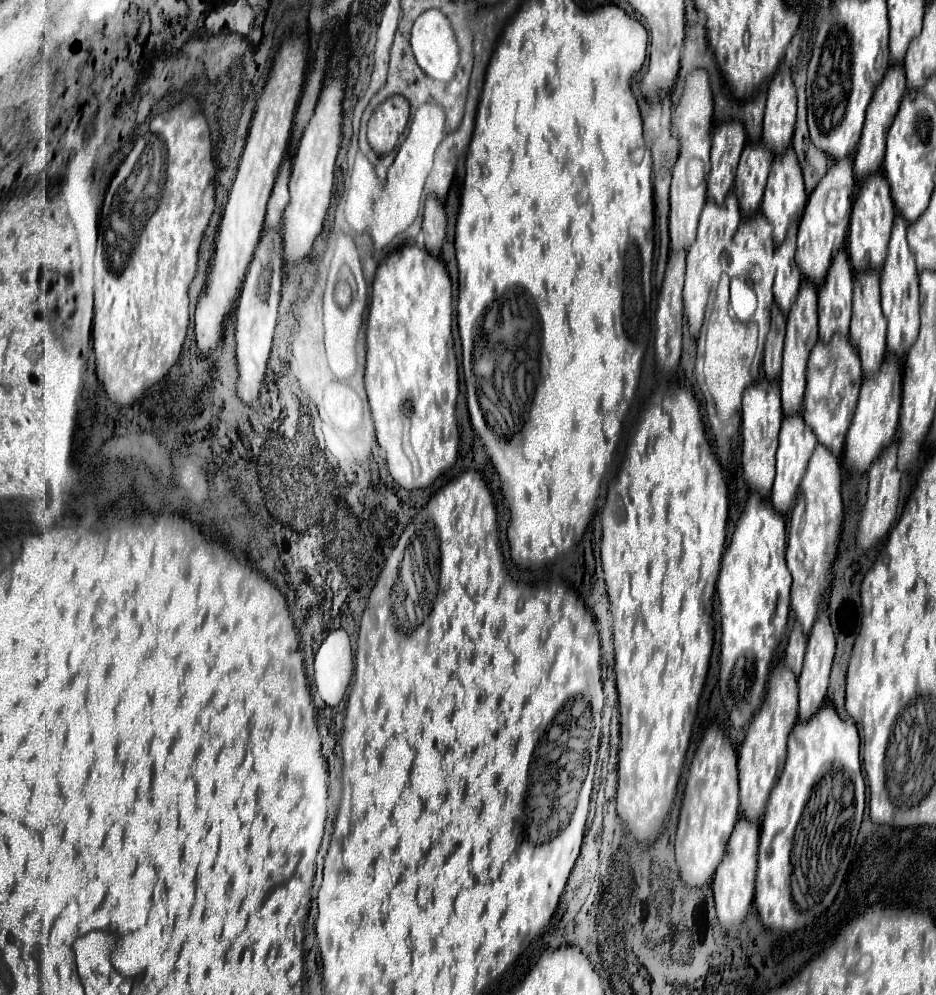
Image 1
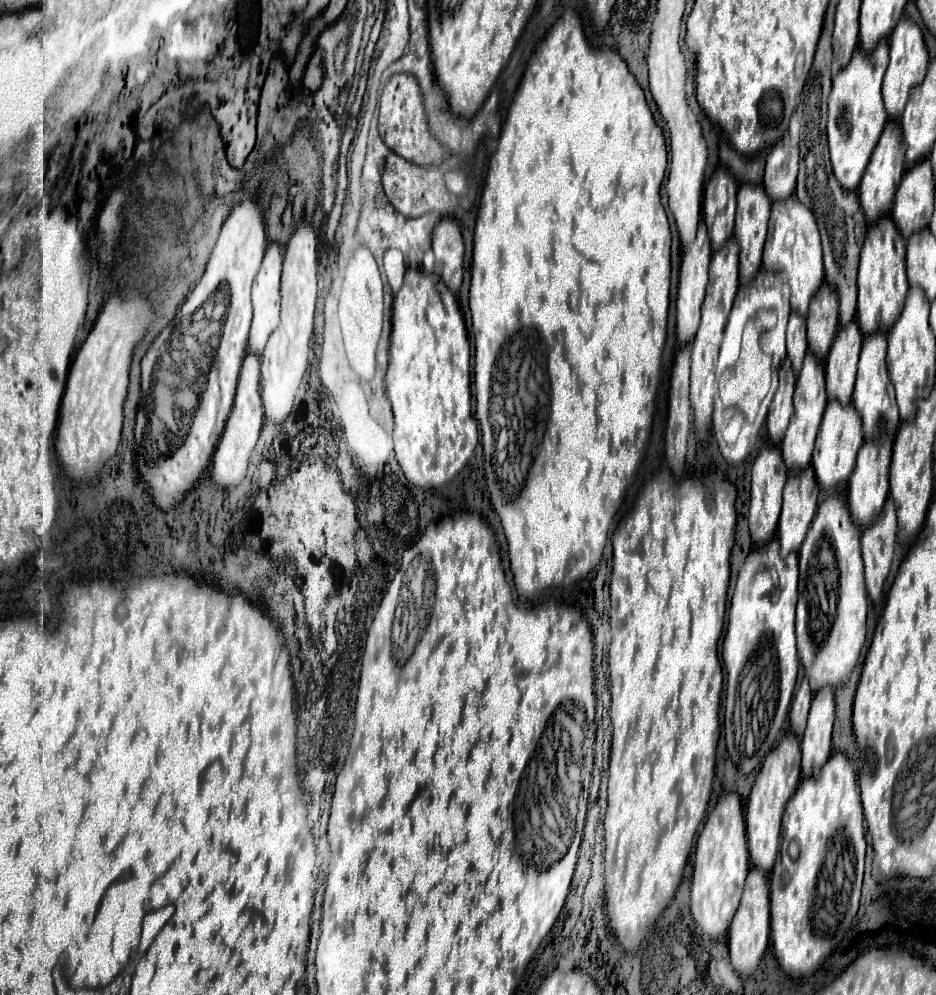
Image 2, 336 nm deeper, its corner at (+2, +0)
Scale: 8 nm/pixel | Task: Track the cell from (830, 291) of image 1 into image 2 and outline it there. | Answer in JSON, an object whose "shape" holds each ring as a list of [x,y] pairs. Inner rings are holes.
{"shape":[[[856,322],[846,324],[838,330],[832,348],[824,360],[826,368],[826,390],[830,400],[848,404],[856,380],[856,364],[862,346],[862,332]]]}

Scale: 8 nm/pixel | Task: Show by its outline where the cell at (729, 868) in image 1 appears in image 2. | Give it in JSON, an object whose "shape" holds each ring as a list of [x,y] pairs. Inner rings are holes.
{"shape":[[[756,866],[750,868],[748,880],[744,884],[744,894],[740,900],[740,908],[736,910],[736,916],[732,918],[730,930],[728,930],[728,950],[730,950],[730,962],[732,968],[738,974],[752,974],[758,968],[760,958],[766,952],[768,946],[768,934],[770,934],[770,900],[768,900],[768,876],[760,872]]]}

